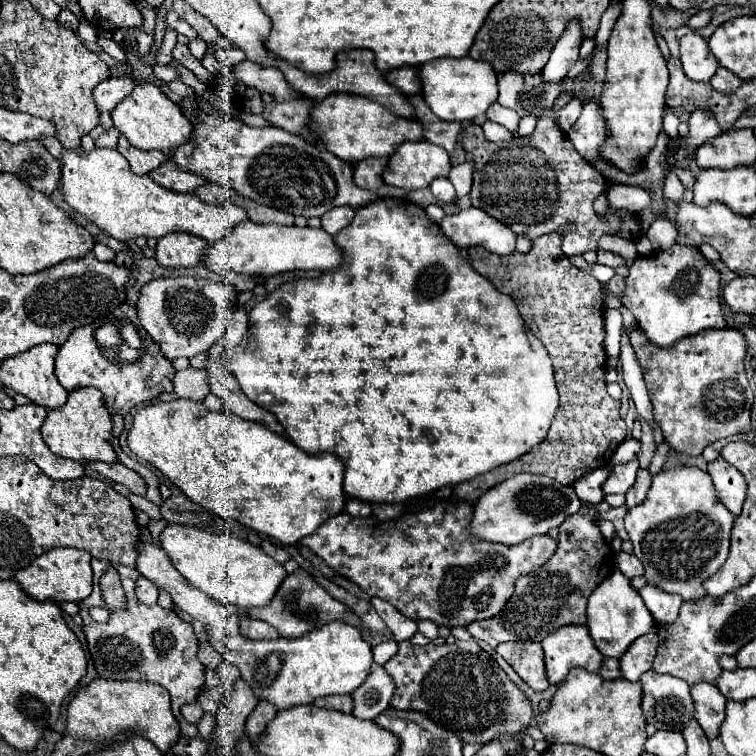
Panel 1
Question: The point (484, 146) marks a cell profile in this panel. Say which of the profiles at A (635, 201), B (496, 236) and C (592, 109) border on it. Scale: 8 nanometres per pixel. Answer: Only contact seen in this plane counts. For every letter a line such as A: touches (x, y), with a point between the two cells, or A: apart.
A: touches (623, 208)
B: touches (495, 219)
C: touches (578, 152)

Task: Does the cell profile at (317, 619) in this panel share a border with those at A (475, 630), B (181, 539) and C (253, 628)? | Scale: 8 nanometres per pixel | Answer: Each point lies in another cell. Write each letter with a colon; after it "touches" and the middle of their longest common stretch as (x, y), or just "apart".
A: apart
B: touches (271, 598)
C: touches (264, 622)

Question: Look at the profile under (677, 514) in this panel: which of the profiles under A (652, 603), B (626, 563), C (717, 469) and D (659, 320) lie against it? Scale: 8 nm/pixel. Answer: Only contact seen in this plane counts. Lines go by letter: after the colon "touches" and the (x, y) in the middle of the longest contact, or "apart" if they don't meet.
A: touches (666, 591)
B: touches (640, 562)
C: touches (716, 495)
D: apart

